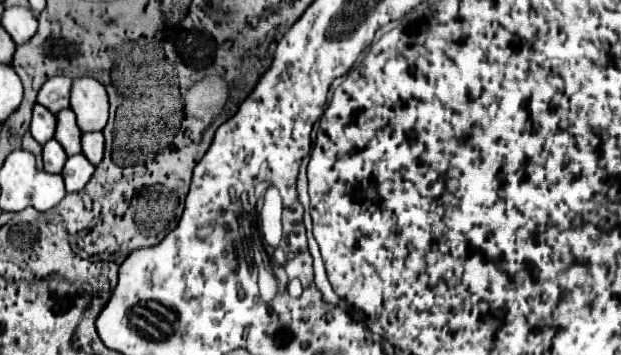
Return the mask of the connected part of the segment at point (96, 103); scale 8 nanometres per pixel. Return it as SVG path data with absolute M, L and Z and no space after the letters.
M82 76L72 80L70 108L74 110L82 132L102 130L108 122L108 94L94 78Z

